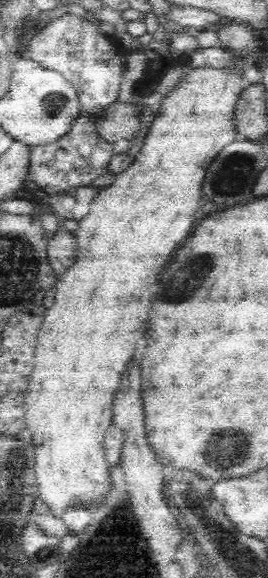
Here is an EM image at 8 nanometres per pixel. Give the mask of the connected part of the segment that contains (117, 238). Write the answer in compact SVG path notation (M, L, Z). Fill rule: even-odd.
M212 68L196 69L188 78L182 79L182 82L168 94L162 103L161 113L153 120L143 139L144 148L142 148L142 152L135 156L135 161L130 165L130 168L117 174L114 182L98 193L98 196L90 203L86 216L78 221L78 230L73 234L77 240L77 259L74 266L71 266L62 276L58 277L54 303L50 308L45 309L46 312L35 346L34 372L32 372L32 378L29 377L30 384L27 386L25 398L26 424L30 426L28 430L32 434L31 440L34 444L30 447L34 448L32 452L36 456L34 472L38 492L40 492L38 498L42 498L48 504L48 513L55 518L62 518L64 514L68 514L74 508L86 508L91 513L96 512L100 505L104 504L104 500L110 496L110 490L112 490L111 466L105 453L104 434L106 428L113 422L113 402L118 384L120 384L122 370L126 370L126 362L132 358L134 346L146 330L148 312L150 312L150 298L152 298L152 292L148 286L154 280L158 280L158 276L162 274L162 268L168 264L166 260L170 260L174 256L174 250L184 242L184 238L190 236L190 228L194 226L194 214L196 214L203 197L202 182L204 176L202 174L204 174L204 170L210 166L210 162L216 158L216 154L222 148L238 138L232 122L232 112L234 112L234 102L236 102L240 90L245 85L239 76L233 75L233 72L213 70Z

